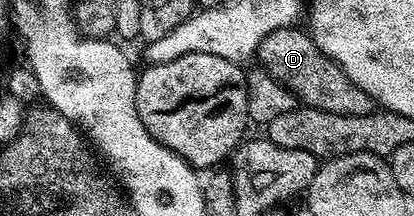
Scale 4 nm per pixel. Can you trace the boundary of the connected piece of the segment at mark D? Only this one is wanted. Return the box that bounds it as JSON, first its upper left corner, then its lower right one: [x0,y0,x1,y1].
[256,26,376,116]

